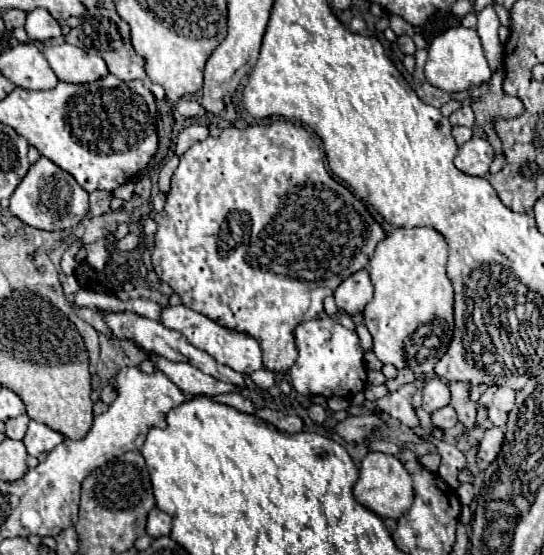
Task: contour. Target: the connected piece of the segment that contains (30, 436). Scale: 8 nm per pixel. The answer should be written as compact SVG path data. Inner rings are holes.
M30 421L26 437L24 437L24 445L26 445L28 453L34 457L52 451L62 441L64 441L64 437L60 433L52 431L44 423L36 423L36 421Z

